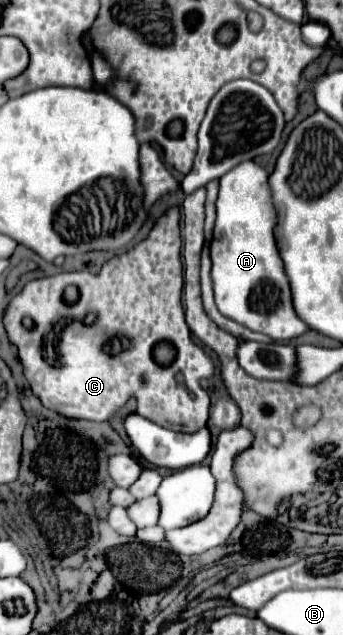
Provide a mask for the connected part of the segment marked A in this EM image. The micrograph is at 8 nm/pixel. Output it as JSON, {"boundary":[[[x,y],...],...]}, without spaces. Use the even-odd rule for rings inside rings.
{"boundary":[[[243,161],[221,177],[217,221],[211,241],[211,279],[215,303],[221,315],[243,327],[269,335],[273,341],[289,341],[307,331],[291,305],[291,291],[277,253],[273,227],[275,209],[267,185],[269,173],[255,161]]]}

